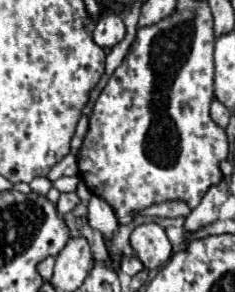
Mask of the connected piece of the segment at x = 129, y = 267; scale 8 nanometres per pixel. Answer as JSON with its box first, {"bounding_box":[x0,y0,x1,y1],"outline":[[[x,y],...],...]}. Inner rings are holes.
{"bounding_box":[121,257,145,275],"outline":[[[125,257],[125,261],[121,261],[121,271],[123,273],[127,273],[127,275],[137,275],[139,271],[143,271],[145,267],[143,267],[143,263],[137,259],[137,257],[133,257],[133,259],[127,259]]]}

